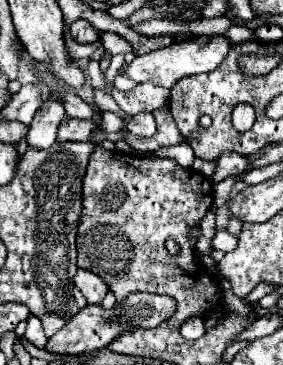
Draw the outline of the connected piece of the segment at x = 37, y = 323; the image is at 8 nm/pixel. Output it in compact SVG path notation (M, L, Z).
M29 316L29 318L27 318L27 330L25 330L23 338L25 338L29 344L33 344L35 348L45 348L47 336L45 336L45 332L43 332L43 328L41 328L41 320L37 320L37 316Z

